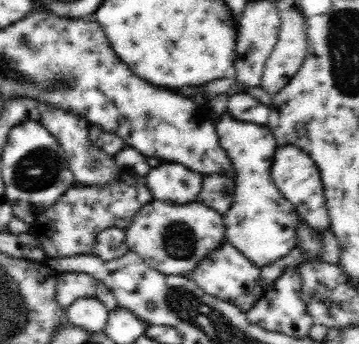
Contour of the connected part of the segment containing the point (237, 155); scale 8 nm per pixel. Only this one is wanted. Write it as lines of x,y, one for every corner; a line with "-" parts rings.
229,111
221,113
212,121
219,135
220,145
227,151
237,170
233,204
231,210
223,216
225,242
234,246
261,269
285,258
293,250
296,246
296,224
301,219
294,205
273,184
270,175
272,156
279,146
266,125
239,121

